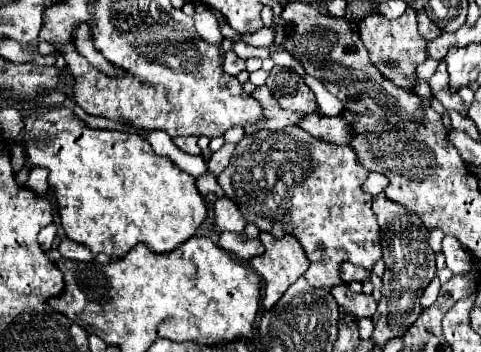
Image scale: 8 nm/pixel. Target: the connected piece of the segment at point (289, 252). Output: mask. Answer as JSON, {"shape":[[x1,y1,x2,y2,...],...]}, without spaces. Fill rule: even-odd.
{"shape":[[268,232,260,236,266,252,250,260,254,270,266,282,266,310,272,308,282,294,308,270,308,256,296,238,276,238]]}

